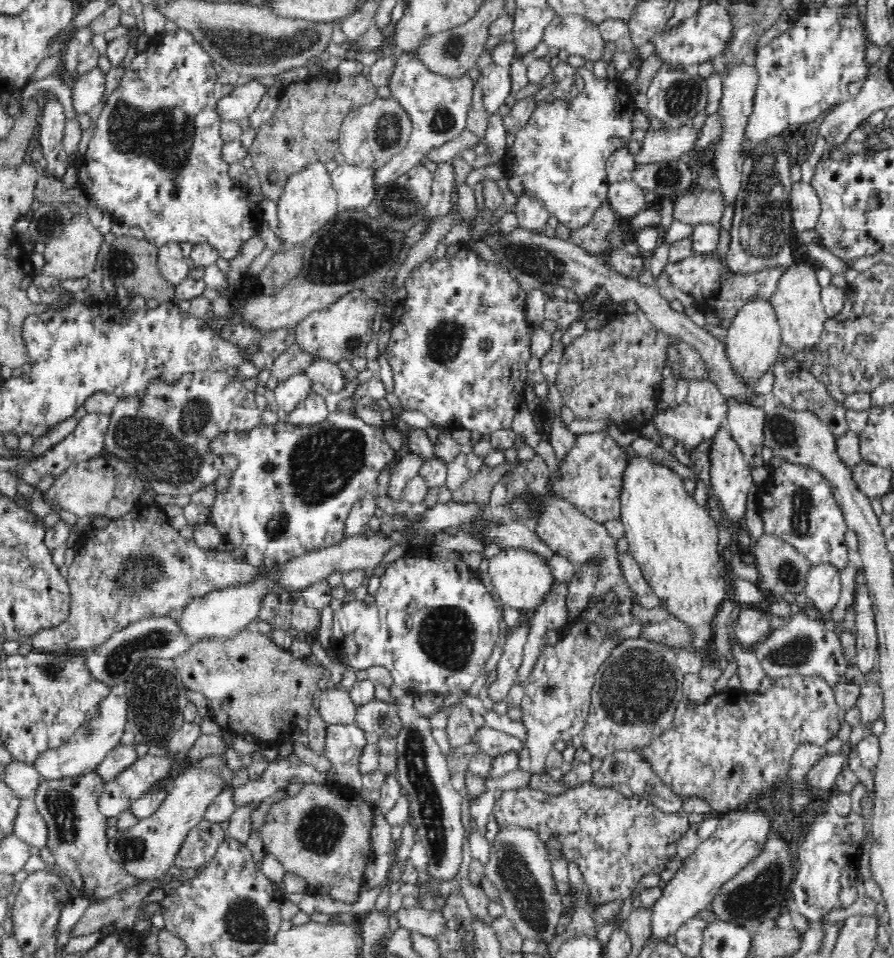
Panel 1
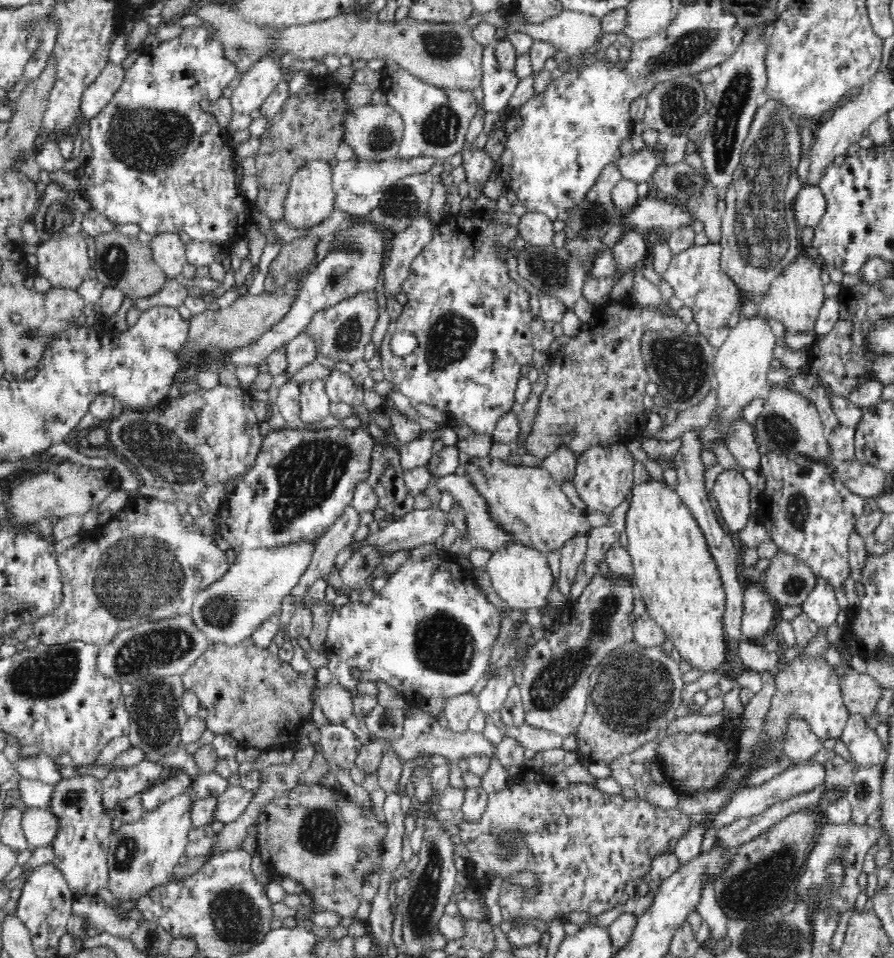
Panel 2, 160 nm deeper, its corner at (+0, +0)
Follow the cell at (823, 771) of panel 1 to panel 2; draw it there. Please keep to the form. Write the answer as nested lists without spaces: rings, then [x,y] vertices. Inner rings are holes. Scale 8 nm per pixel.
[[[800,763],[791,766],[781,774],[774,775],[768,782],[760,784],[760,786],[752,786],[752,788],[744,787],[736,790],[736,792],[731,795],[730,800],[728,800],[718,813],[714,814],[711,826],[718,828],[732,824],[732,822],[740,820],[741,818],[762,814],[762,812],[768,810],[768,808],[774,806],[774,804],[790,800],[790,798],[798,796],[798,794],[820,789],[821,787],[827,788],[826,765],[824,765],[824,763]]]

